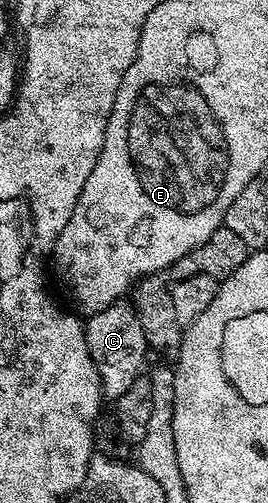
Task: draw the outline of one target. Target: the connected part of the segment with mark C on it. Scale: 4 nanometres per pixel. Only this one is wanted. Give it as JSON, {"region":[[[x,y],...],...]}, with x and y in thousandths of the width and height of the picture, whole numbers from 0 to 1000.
{"region":[[[440,598],[399,614],[358,618],[313,636],[313,644],[325,694],[340,694],[354,734],[369,734],[381,787],[396,795],[429,797],[530,751],[526,728],[541,722],[541,706],[549,708],[534,646],[507,614],[466,598]]]}

